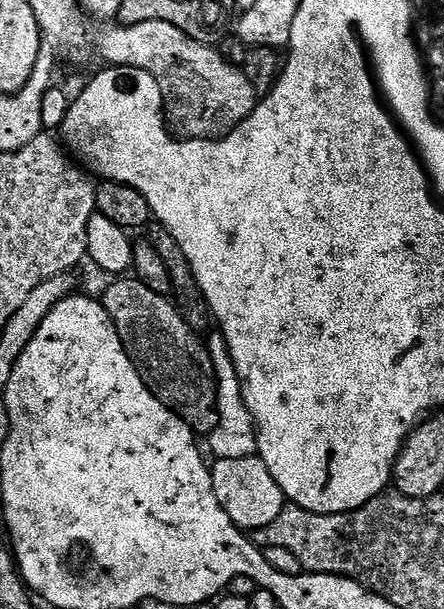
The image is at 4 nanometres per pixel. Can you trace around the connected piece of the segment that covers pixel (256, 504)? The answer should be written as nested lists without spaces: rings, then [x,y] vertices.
[[[259,455],[246,459],[213,460],[212,482],[214,495],[218,495],[218,503],[222,503],[222,511],[230,515],[237,527],[245,531],[255,531],[274,523],[278,515],[286,508],[284,492],[274,483],[274,475],[266,471],[266,463],[262,463]]]

